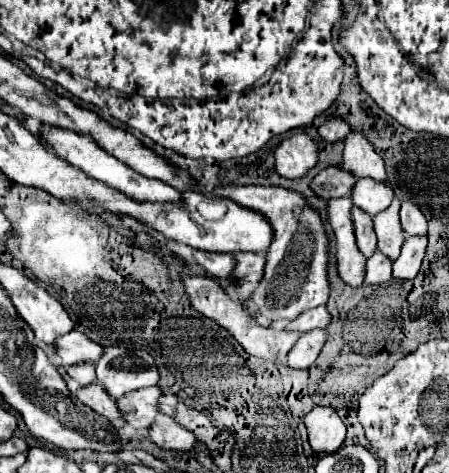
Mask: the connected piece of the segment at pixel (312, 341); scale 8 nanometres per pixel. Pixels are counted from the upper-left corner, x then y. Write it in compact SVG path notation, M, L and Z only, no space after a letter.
M326 329L308 331L290 349L288 365L294 367L294 369L308 369L316 361L316 357L318 357L320 349L324 347L324 343L326 343Z

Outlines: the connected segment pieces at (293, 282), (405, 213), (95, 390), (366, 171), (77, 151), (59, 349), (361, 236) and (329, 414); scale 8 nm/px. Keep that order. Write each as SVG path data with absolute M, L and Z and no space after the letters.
M226 185L216 187L212 195L228 197L242 207L260 211L268 217L274 229L274 241L266 253L266 269L260 287L252 293L254 303L258 305L256 315L262 315L268 321L280 317L296 319L300 313L324 305L330 299L330 281L328 281L328 235L320 217L320 211L314 209L298 191L272 187L272 185Z
M412 199L402 201L400 221L402 221L402 229L406 231L406 235L422 235L428 229L424 213L420 211L420 207Z
M94 383L94 385L88 385L88 387L80 387L76 391L76 397L84 405L88 405L90 409L94 409L96 413L100 413L106 419L110 419L112 423L122 421L122 413L118 413L118 401L114 397L110 397L106 393L106 389L102 389L102 385Z
M350 129L346 135L346 149L342 167L352 171L356 177L372 177L376 181L386 179L386 169L382 157L374 151L370 141L366 141L364 133L358 133L356 129Z
M42 125L42 139L52 145L52 149L68 159L72 165L76 165L78 169L82 169L88 177L98 179L106 185L110 185L112 189L118 189L120 193L126 193L126 197L134 197L134 201L154 201L154 203L170 203L170 201L182 201L182 195L178 189L158 181L158 179L146 179L142 175L138 175L136 171L132 171L128 165L124 165L122 161L114 159L112 155L108 155L104 149L100 149L92 137L86 135L78 135L74 131L68 129L58 129L58 127L50 127L50 125Z
M70 331L66 337L60 337L56 341L56 353L60 355L62 363L66 367L90 361L98 363L98 357L102 357L104 347L92 339L88 339L82 331Z
M352 209L352 221L354 221L354 235L356 235L356 243L358 243L358 249L370 257L376 247L378 247L378 241L374 237L374 223L372 223L372 217L368 213L362 213L362 209Z
M314 407L304 423L308 427L310 447L316 453L334 453L346 439L346 425L332 407Z

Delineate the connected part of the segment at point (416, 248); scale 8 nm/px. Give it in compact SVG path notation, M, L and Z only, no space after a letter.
M408 237L402 245L400 257L394 261L394 277L398 279L414 279L416 273L420 271L422 259L426 255L426 245L428 237Z

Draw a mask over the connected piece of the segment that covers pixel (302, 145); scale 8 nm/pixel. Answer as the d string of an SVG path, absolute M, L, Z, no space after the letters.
M296 133L284 139L276 149L276 171L282 177L294 179L306 175L318 161L318 145L306 133Z

